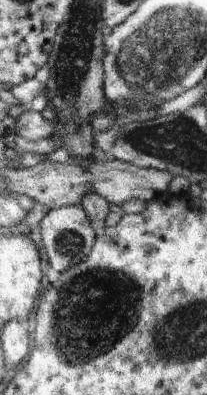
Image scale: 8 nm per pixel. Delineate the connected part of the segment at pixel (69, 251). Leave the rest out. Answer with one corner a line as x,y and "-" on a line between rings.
81,205
62,206
49,210
41,221
44,251
52,267
62,273
66,268
83,262
91,252
97,231
91,226
88,214

